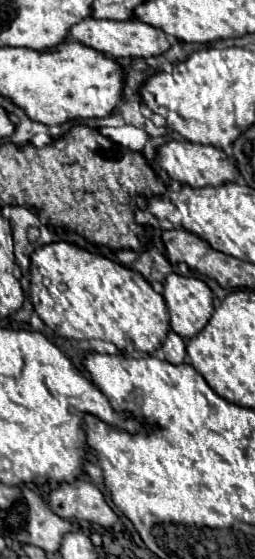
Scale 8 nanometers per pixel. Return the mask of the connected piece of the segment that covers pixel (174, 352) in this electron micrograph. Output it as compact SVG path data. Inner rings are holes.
M170 332L168 334L162 350L164 350L166 360L170 364L182 364L184 358L186 358L186 344L184 344L184 340L176 332Z

